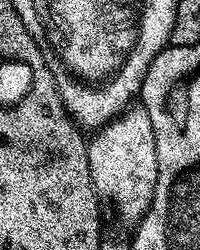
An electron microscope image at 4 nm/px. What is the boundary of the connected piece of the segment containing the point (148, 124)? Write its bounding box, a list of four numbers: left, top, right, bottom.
[86,106,158,222]

